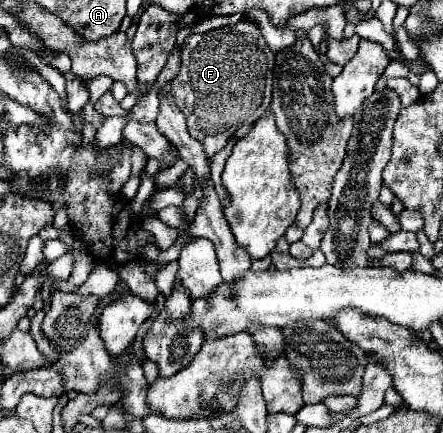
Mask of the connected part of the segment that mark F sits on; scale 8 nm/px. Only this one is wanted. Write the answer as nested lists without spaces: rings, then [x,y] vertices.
[[[238,20],[232,26],[222,26],[208,30],[204,34],[192,32],[180,50],[180,72],[166,82],[160,92],[172,94],[178,110],[186,116],[188,132],[204,146],[206,156],[214,156],[228,142],[228,136],[234,134],[242,124],[254,124],[270,106],[272,96],[272,68],[274,52],[266,44],[258,24],[254,20]]]

